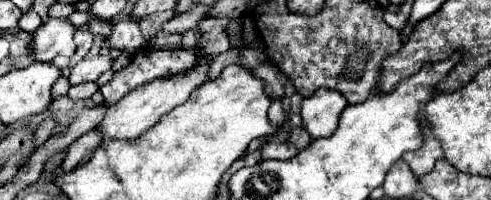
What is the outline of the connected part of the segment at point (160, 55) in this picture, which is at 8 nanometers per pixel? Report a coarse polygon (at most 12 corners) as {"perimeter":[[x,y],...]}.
{"perimeter":[[149,50],[101,86],[107,104],[195,66],[195,50]]}

